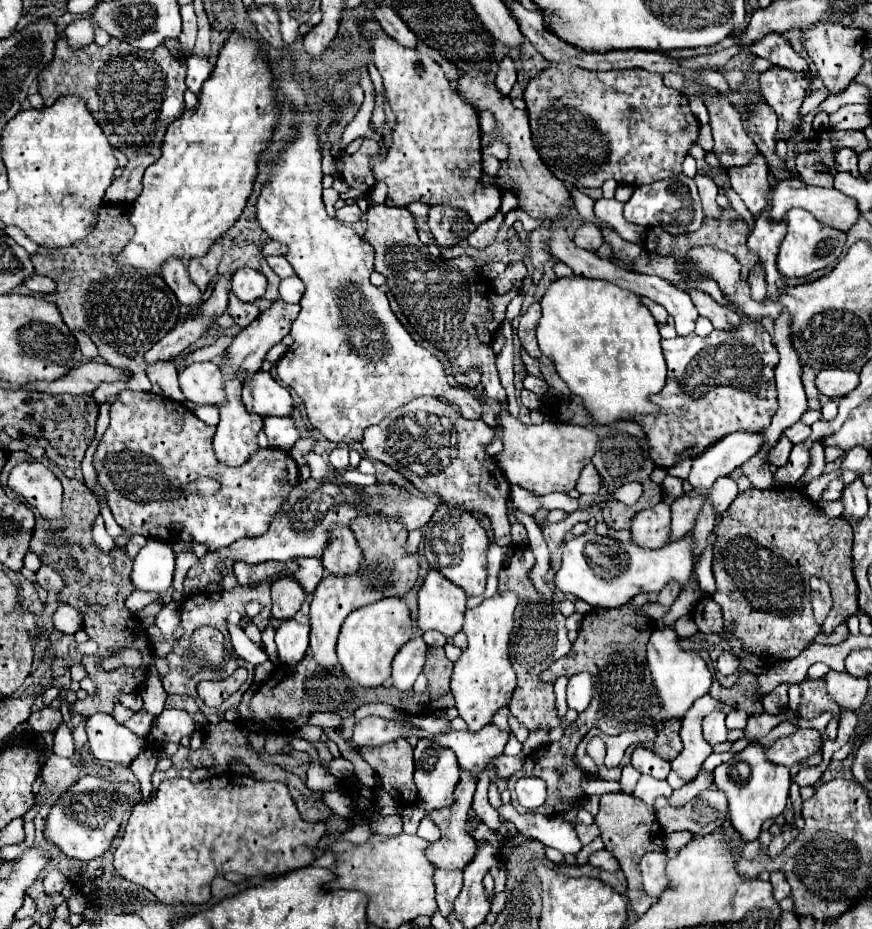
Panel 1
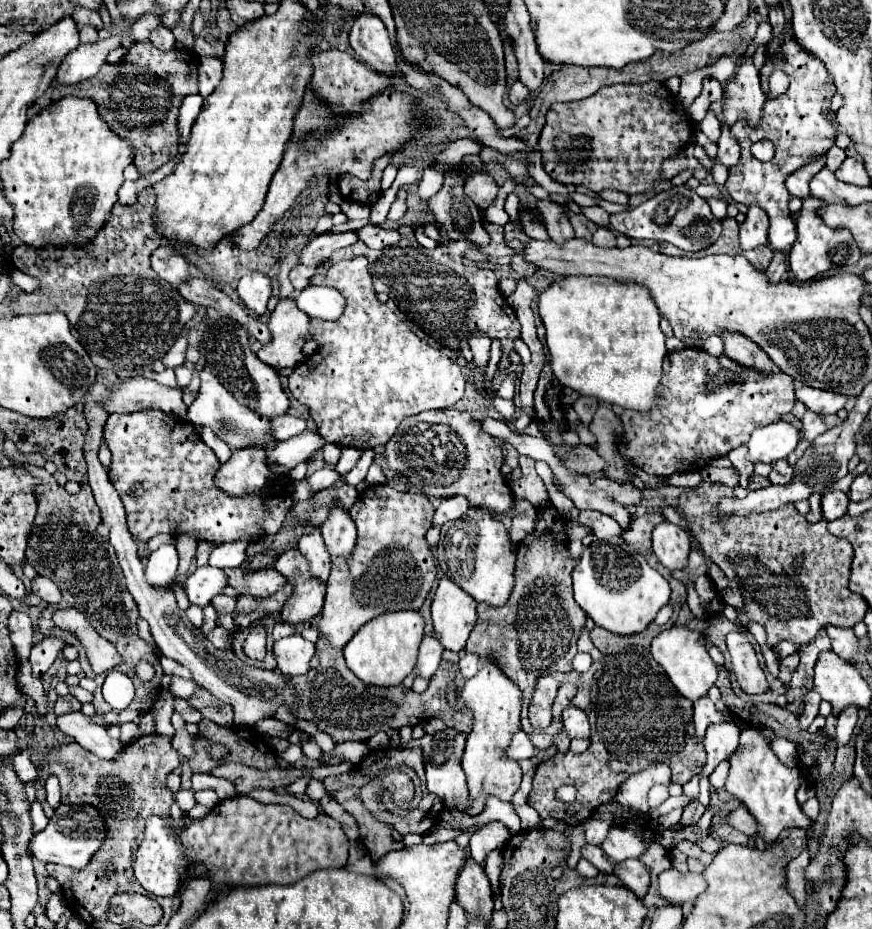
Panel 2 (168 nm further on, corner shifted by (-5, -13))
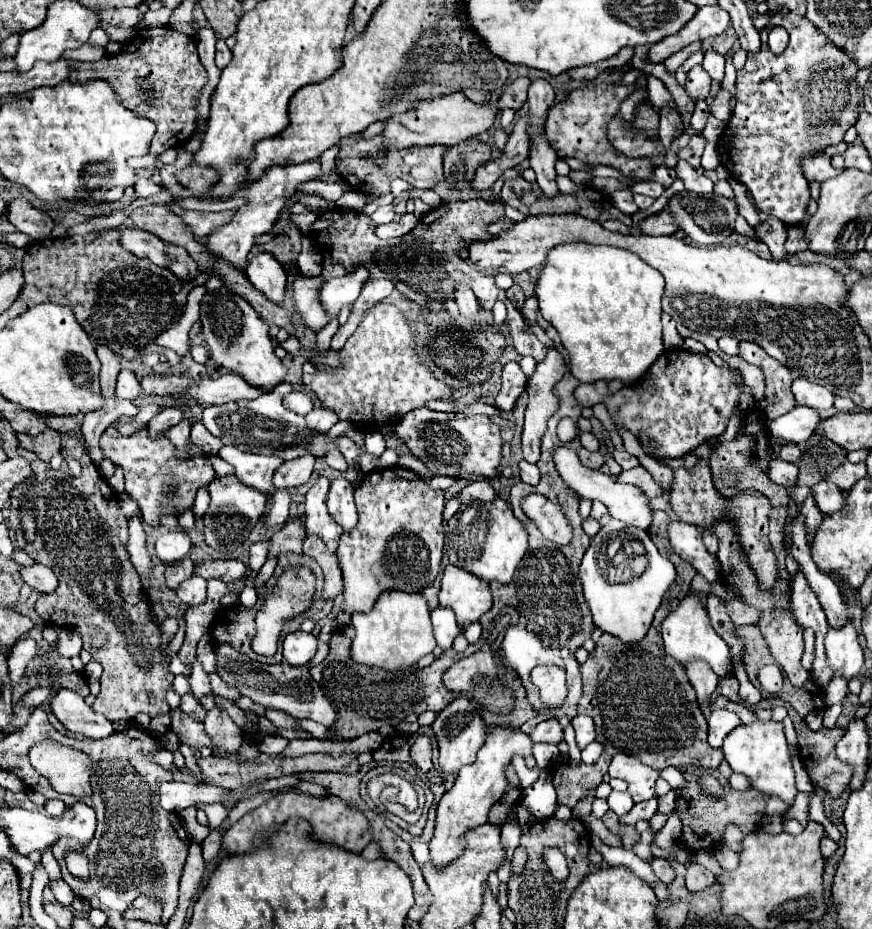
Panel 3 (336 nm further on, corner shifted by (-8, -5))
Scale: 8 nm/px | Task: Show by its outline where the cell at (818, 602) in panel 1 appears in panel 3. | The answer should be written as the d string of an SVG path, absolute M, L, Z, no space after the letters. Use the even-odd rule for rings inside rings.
M811 629L803 631L804 652L801 663L807 671L811 671L813 659L815 659L815 633Z

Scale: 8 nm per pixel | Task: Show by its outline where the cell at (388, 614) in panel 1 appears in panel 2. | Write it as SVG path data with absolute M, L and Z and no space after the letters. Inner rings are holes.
M418 611L382 613L364 625L344 647L348 669L368 685L390 687L400 685L414 669L418 647L424 637L424 619Z

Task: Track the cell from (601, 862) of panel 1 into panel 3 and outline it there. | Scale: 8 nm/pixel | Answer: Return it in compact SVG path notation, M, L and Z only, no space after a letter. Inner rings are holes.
M655 857L653 861L651 861L651 869L653 869L653 873L667 885L667 883L671 883L673 881L673 877L675 877L675 873L673 873L673 869L669 867L669 863L667 863L667 859L661 859L661 857Z

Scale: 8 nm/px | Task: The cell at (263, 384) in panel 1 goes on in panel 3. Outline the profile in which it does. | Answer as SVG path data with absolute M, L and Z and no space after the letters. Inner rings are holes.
M225 287L213 293L205 293L201 301L201 327L209 355L219 367L237 373L249 385L255 385L265 393L273 391L279 383L285 381L287 371L273 351L267 323L261 321L261 317L243 297L231 293Z

